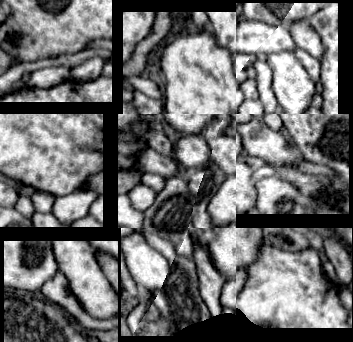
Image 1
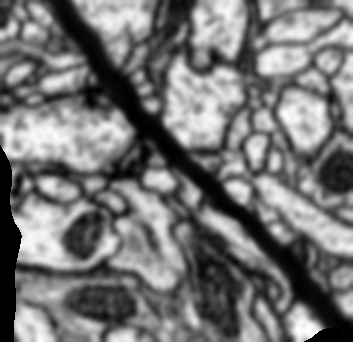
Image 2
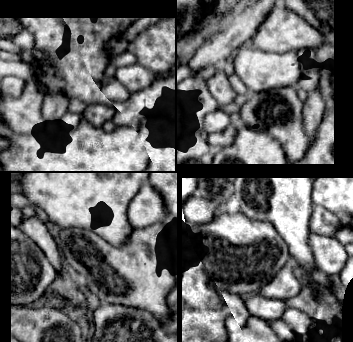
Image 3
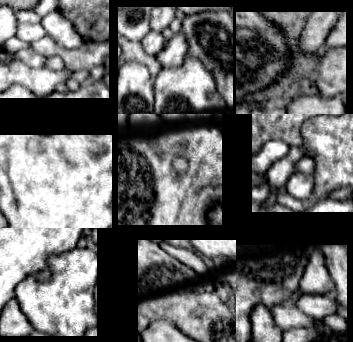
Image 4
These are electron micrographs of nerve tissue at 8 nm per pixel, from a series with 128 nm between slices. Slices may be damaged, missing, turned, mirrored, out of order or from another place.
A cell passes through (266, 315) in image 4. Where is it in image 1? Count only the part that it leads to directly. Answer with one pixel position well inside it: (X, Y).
(235, 202)

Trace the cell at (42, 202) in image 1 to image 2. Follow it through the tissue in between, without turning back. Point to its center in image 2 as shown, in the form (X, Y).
(150, 247)

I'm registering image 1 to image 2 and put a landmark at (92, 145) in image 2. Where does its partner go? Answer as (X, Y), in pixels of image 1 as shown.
(29, 153)

